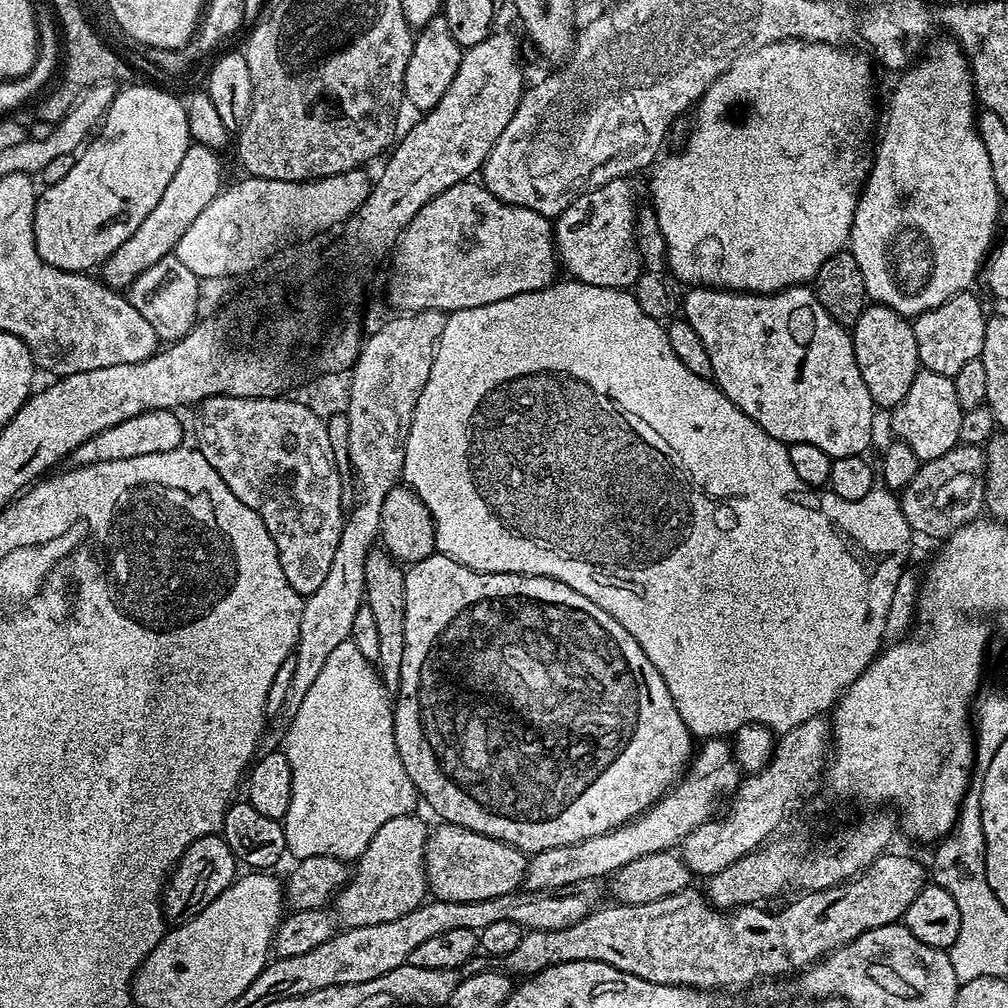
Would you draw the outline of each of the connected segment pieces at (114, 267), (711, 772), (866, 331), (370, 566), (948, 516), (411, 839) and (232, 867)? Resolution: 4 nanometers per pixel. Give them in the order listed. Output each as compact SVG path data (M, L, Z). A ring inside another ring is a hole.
M195 142L189 143L186 155L182 158L178 170L174 170L174 178L170 178L170 183L162 194L162 199L150 214L146 214L142 226L110 254L103 264L99 265L98 276L104 281L108 288L117 290L127 290L131 288L134 278L142 274L142 270L150 270L154 262L162 262L162 258L173 255L178 241L182 239L182 234L186 234L186 229L194 223L194 218L198 218L198 213L225 187L224 164L220 161L221 153L214 148L207 148L205 144Z
M708 738L701 744L704 745L695 749L684 775L659 802L629 824L570 846L554 846L550 850L531 853L523 887L530 892L554 892L578 886L584 880L599 881L600 876L611 877L617 869L626 866L626 862L634 862L634 858L675 849L686 834L713 819L716 800L722 799L724 792L735 793L742 771L733 756L733 745L727 739Z
M869 303L858 322L851 325L850 335L854 358L858 362L858 370L862 370L862 382L866 382L866 390L870 390L873 405L885 410L898 407L910 390L910 382L914 382L916 373L921 371L912 320L881 304Z
M374 550L366 558L363 603L376 619L379 649L374 667L389 694L400 691L402 654L406 654L406 582L404 573L405 569L384 550Z
M957 444L942 458L934 458L921 463L918 474L910 478L910 482L899 493L898 499L902 506L902 514L906 514L906 522L912 527L913 533L933 536L937 542L943 542L962 526L977 519L985 511L984 507L984 465L986 452L983 447L975 444Z
M417 816L390 818L370 838L370 846L360 855L347 884L334 897L334 911L344 928L394 922L394 918L402 918L402 914L410 914L425 903L429 890L424 851L430 828Z
M223 835L198 838L189 846L186 854L182 854L165 883L162 893L165 921L183 922L206 910L206 906L210 906L210 902L214 902L214 898L218 898L218 894L222 894L222 890L226 890L237 879L236 868L238 861L230 846L226 846Z

